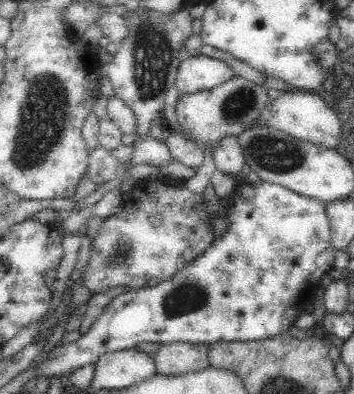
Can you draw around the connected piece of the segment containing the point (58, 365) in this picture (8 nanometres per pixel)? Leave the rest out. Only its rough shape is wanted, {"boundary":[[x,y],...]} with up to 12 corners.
{"boundary":[[262,180],[169,280],[113,298],[38,366],[262,340],[334,269],[326,204]]}

